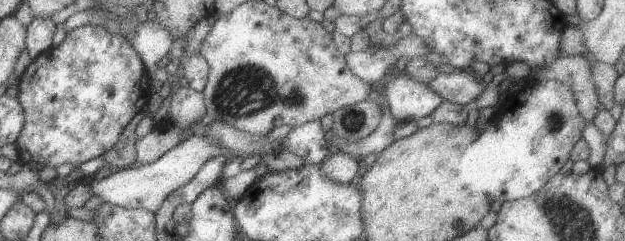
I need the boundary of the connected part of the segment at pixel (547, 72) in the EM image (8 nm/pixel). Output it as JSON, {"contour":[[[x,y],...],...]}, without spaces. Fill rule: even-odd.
{"contour":[[[573,55],[558,57],[544,69],[540,69],[535,74],[531,74],[531,79],[544,80],[551,76],[564,82],[572,95],[574,95],[578,113],[582,115],[585,123],[593,121],[596,115],[596,107],[599,104],[596,87],[592,83],[592,71],[590,71],[590,58],[587,56]]]}

